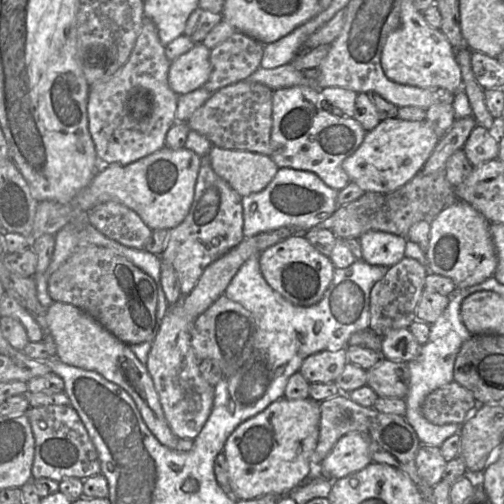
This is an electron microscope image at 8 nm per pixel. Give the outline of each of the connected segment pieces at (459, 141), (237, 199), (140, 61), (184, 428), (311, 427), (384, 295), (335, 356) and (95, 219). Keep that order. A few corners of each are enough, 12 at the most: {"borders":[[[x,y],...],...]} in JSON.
{"borders":[[[457,119],[440,139],[420,173],[443,172],[463,149],[477,121]],[[202,157],[162,262],[183,296],[245,238],[242,198]],[[144,15],[125,65],[90,85],[101,164],[165,147],[179,96]],[[182,299],[146,363],[173,434],[195,440],[215,387],[202,377]],[[283,397],[222,452],[236,500],[290,494],[316,470],[320,402]],[[406,256],[370,293],[369,329],[409,328],[427,266]],[[346,348],[308,356],[299,372],[309,383],[333,383]],[[115,201],[87,211],[106,237],[144,249],[152,234],[135,211]]]}

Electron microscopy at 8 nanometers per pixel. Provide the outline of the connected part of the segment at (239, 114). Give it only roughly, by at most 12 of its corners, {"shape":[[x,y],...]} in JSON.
{"shape":[[213,92],[187,125],[216,147],[271,156],[272,93]]}

